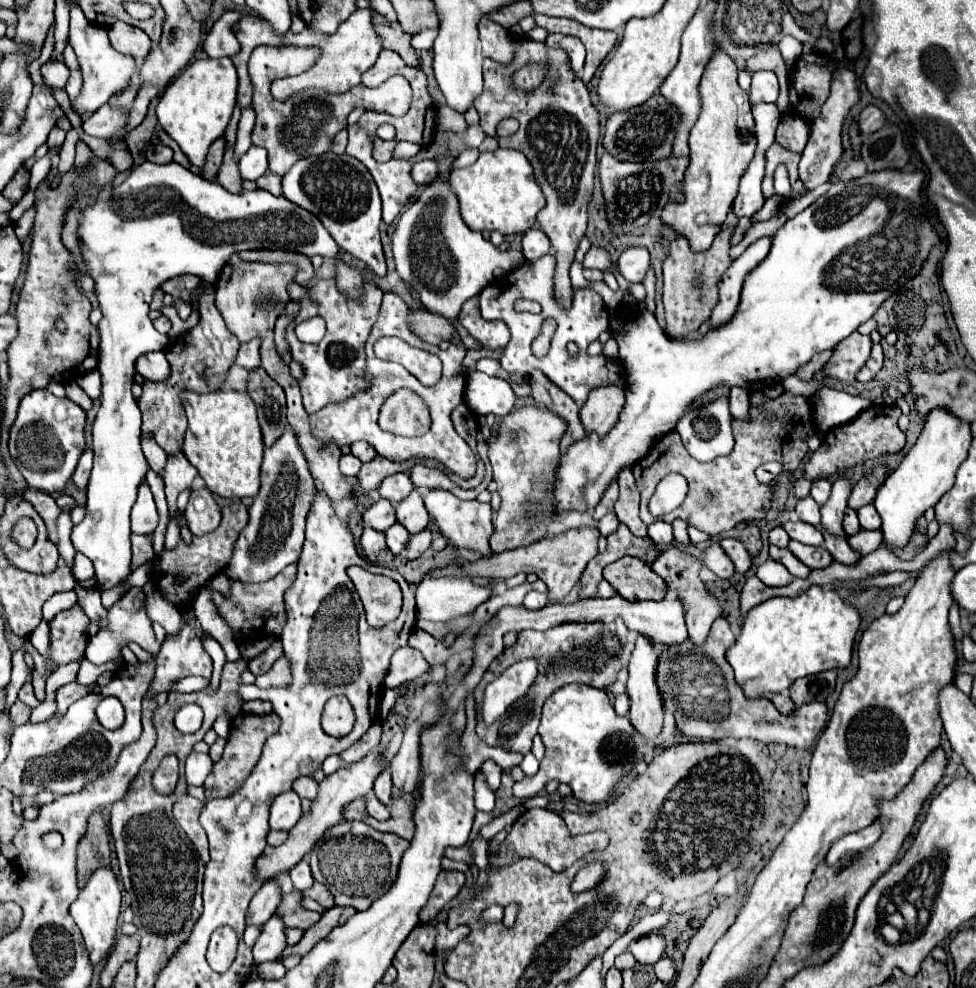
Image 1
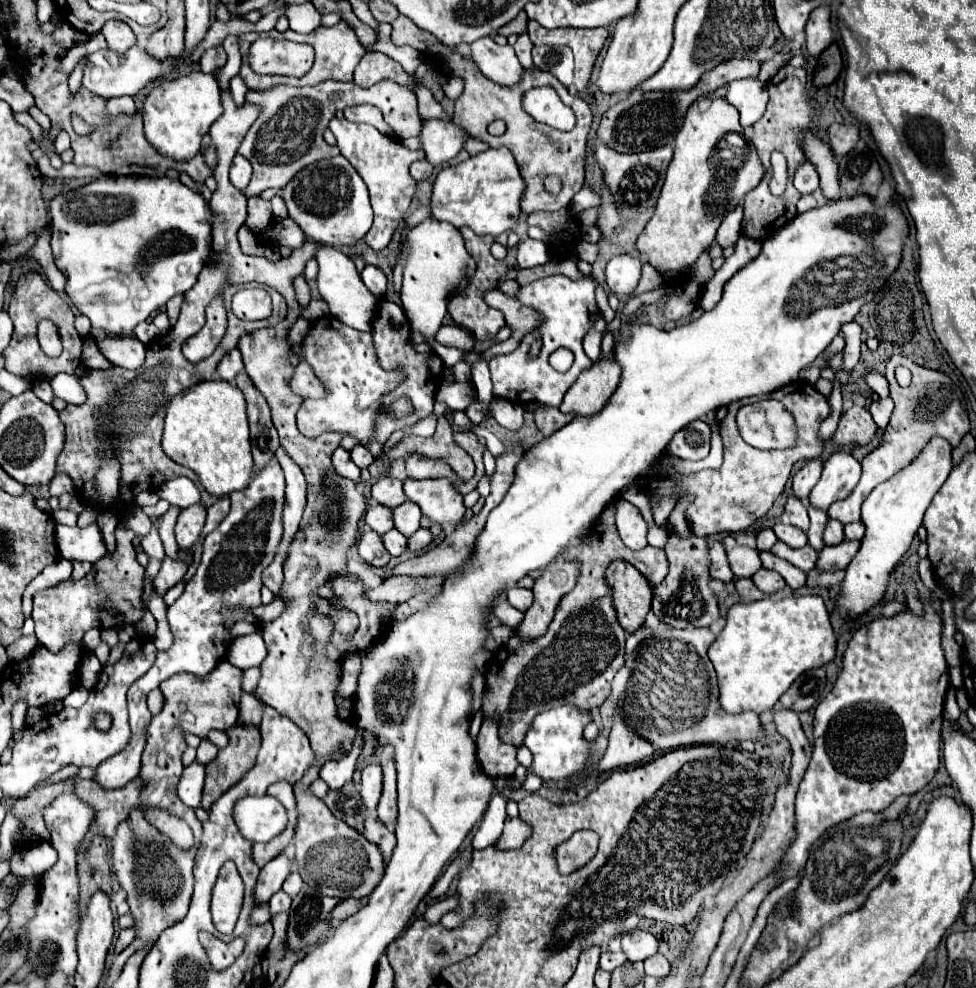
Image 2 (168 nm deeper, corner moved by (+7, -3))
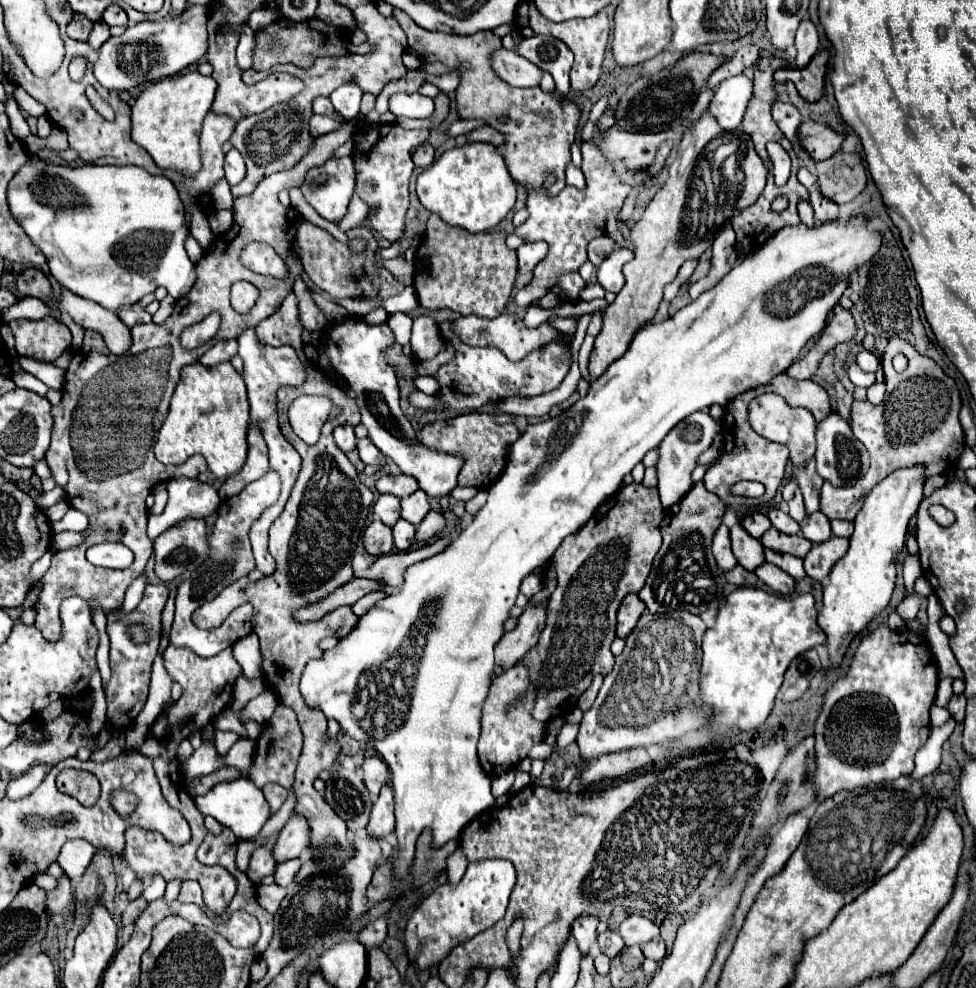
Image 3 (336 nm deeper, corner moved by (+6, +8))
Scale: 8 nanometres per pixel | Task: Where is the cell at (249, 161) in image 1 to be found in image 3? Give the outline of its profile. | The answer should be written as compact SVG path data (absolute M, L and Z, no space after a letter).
M232 149L230 153L226 153L226 163L224 163L224 171L226 171L226 179L230 185L236 185L244 179L246 175L246 165L244 159L240 155L240 151Z

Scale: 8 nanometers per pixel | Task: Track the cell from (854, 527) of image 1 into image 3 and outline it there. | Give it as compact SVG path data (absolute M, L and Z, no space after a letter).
M816 513L808 517L808 523L802 527L802 535L814 543L826 541L832 535L832 527L830 527L830 519L824 513Z

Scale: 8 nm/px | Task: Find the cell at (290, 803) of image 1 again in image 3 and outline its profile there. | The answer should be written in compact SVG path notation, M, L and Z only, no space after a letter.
M240 777L230 783L218 783L208 795L196 797L194 801L202 815L212 815L214 819L222 821L224 825L228 825L233 830L237 838L243 840L255 838L272 815L262 789L258 789L248 777Z

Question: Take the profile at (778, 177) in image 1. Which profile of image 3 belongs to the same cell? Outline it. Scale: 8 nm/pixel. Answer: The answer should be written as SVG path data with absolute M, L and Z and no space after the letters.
M770 141L770 143L766 145L766 149L768 149L770 161L772 161L774 183L776 183L778 187L782 187L782 185L788 181L788 177L790 177L790 157L788 157L786 149L784 149L780 143L776 143L776 141Z

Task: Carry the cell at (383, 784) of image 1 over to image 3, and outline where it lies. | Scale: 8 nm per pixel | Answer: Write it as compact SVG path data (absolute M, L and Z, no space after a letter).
M366 757L362 763L362 779L368 791L376 797L382 785L388 781L388 767L380 757Z

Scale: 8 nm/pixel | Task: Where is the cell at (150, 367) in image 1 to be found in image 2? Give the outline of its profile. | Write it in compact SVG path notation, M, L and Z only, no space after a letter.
M91 328L89 336L97 342L101 354L113 366L121 366L121 368L129 368L129 370L137 370L139 366L143 366L145 346L137 338L109 334L99 328Z

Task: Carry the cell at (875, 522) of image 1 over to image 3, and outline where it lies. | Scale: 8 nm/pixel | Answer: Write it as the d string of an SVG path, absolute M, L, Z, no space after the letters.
M840 519L832 521L832 535L850 537L852 531L854 531L854 521L840 521Z

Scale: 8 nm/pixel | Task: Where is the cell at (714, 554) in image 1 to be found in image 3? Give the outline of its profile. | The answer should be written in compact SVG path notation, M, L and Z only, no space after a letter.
M720 525L716 535L714 535L714 543L712 543L712 553L714 553L714 559L718 563L718 567L722 571L730 571L732 567L736 567L736 557L732 555L732 549L730 549L730 531L726 525Z

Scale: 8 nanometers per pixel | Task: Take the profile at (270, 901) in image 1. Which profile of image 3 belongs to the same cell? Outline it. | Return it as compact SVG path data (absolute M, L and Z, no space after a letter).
M294 815L284 829L280 831L274 847L272 847L272 855L276 863L284 863L288 859L296 859L304 847L308 847L308 823L304 817Z

